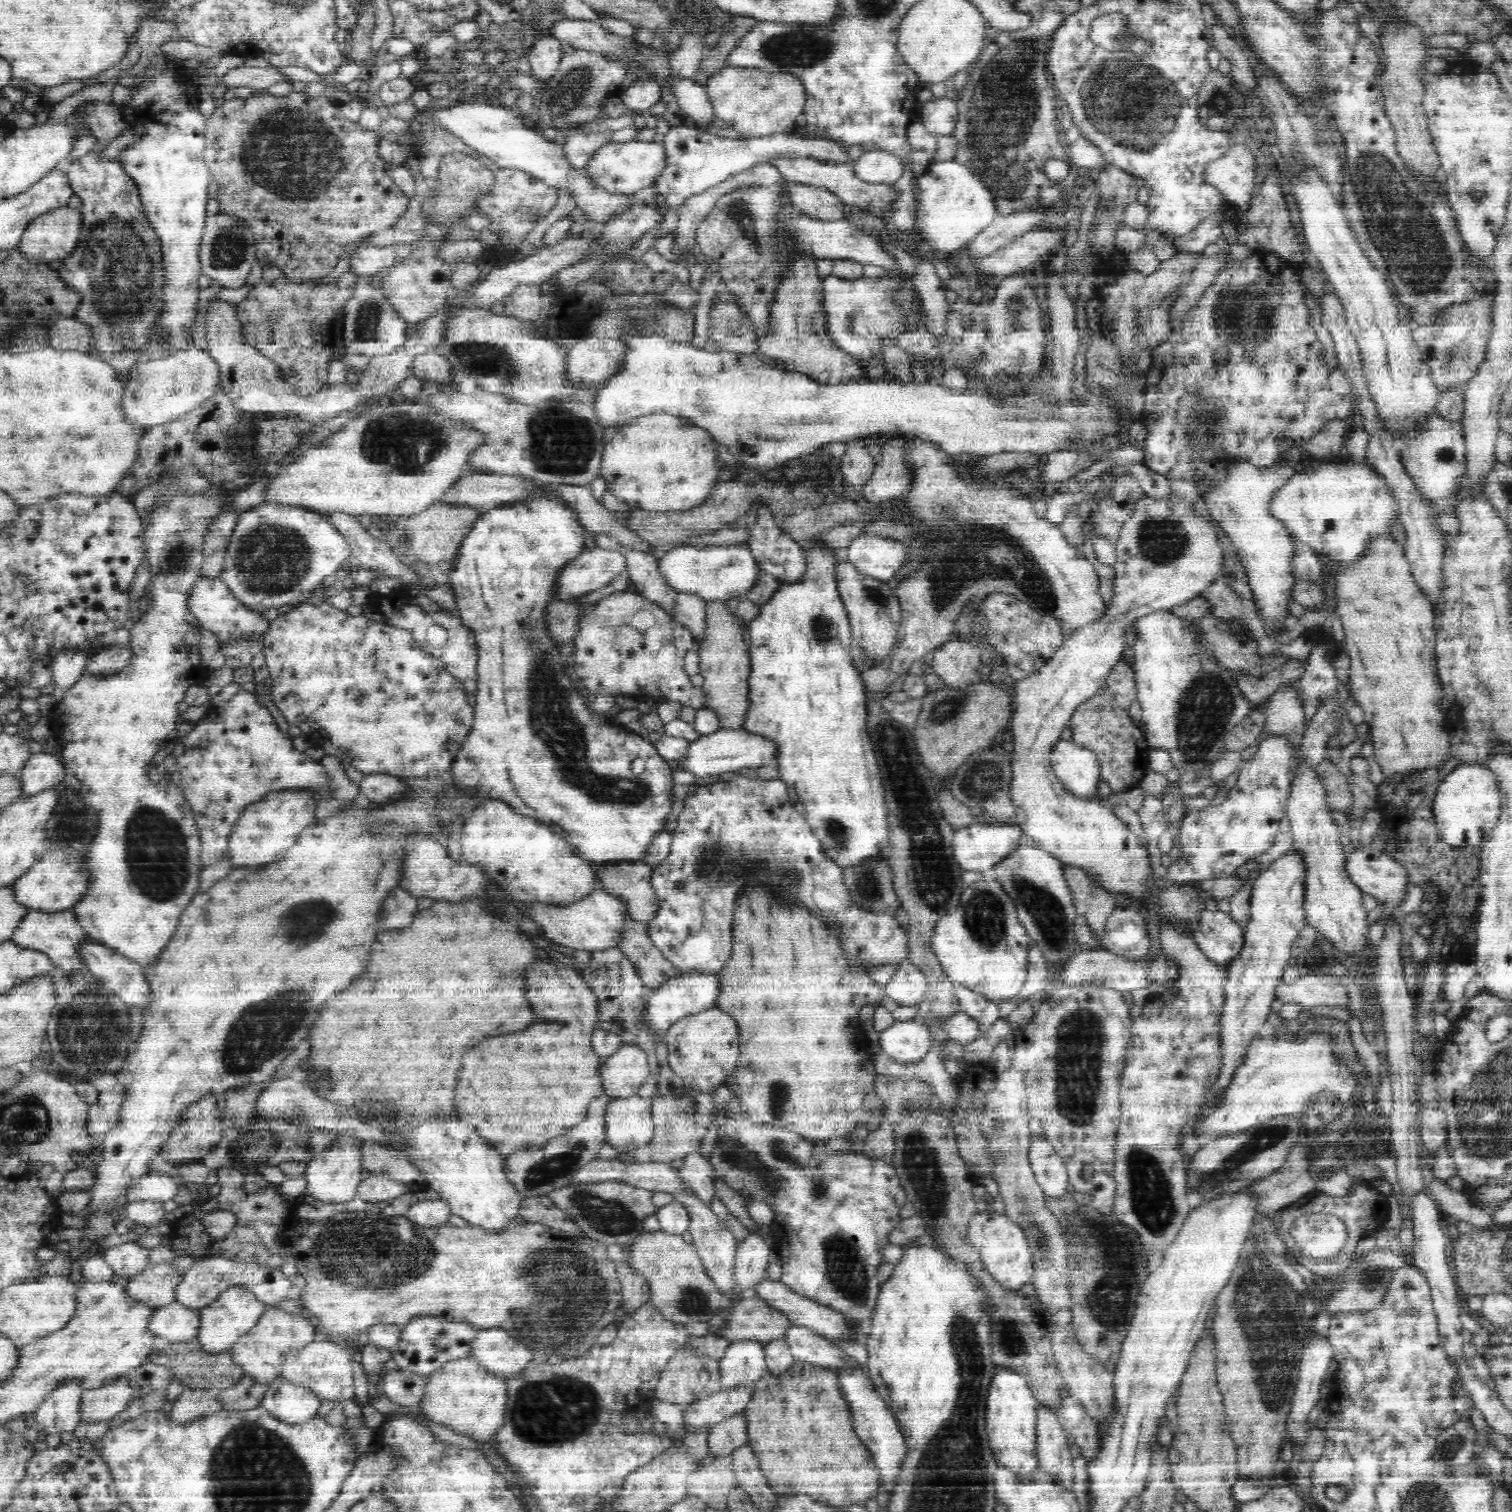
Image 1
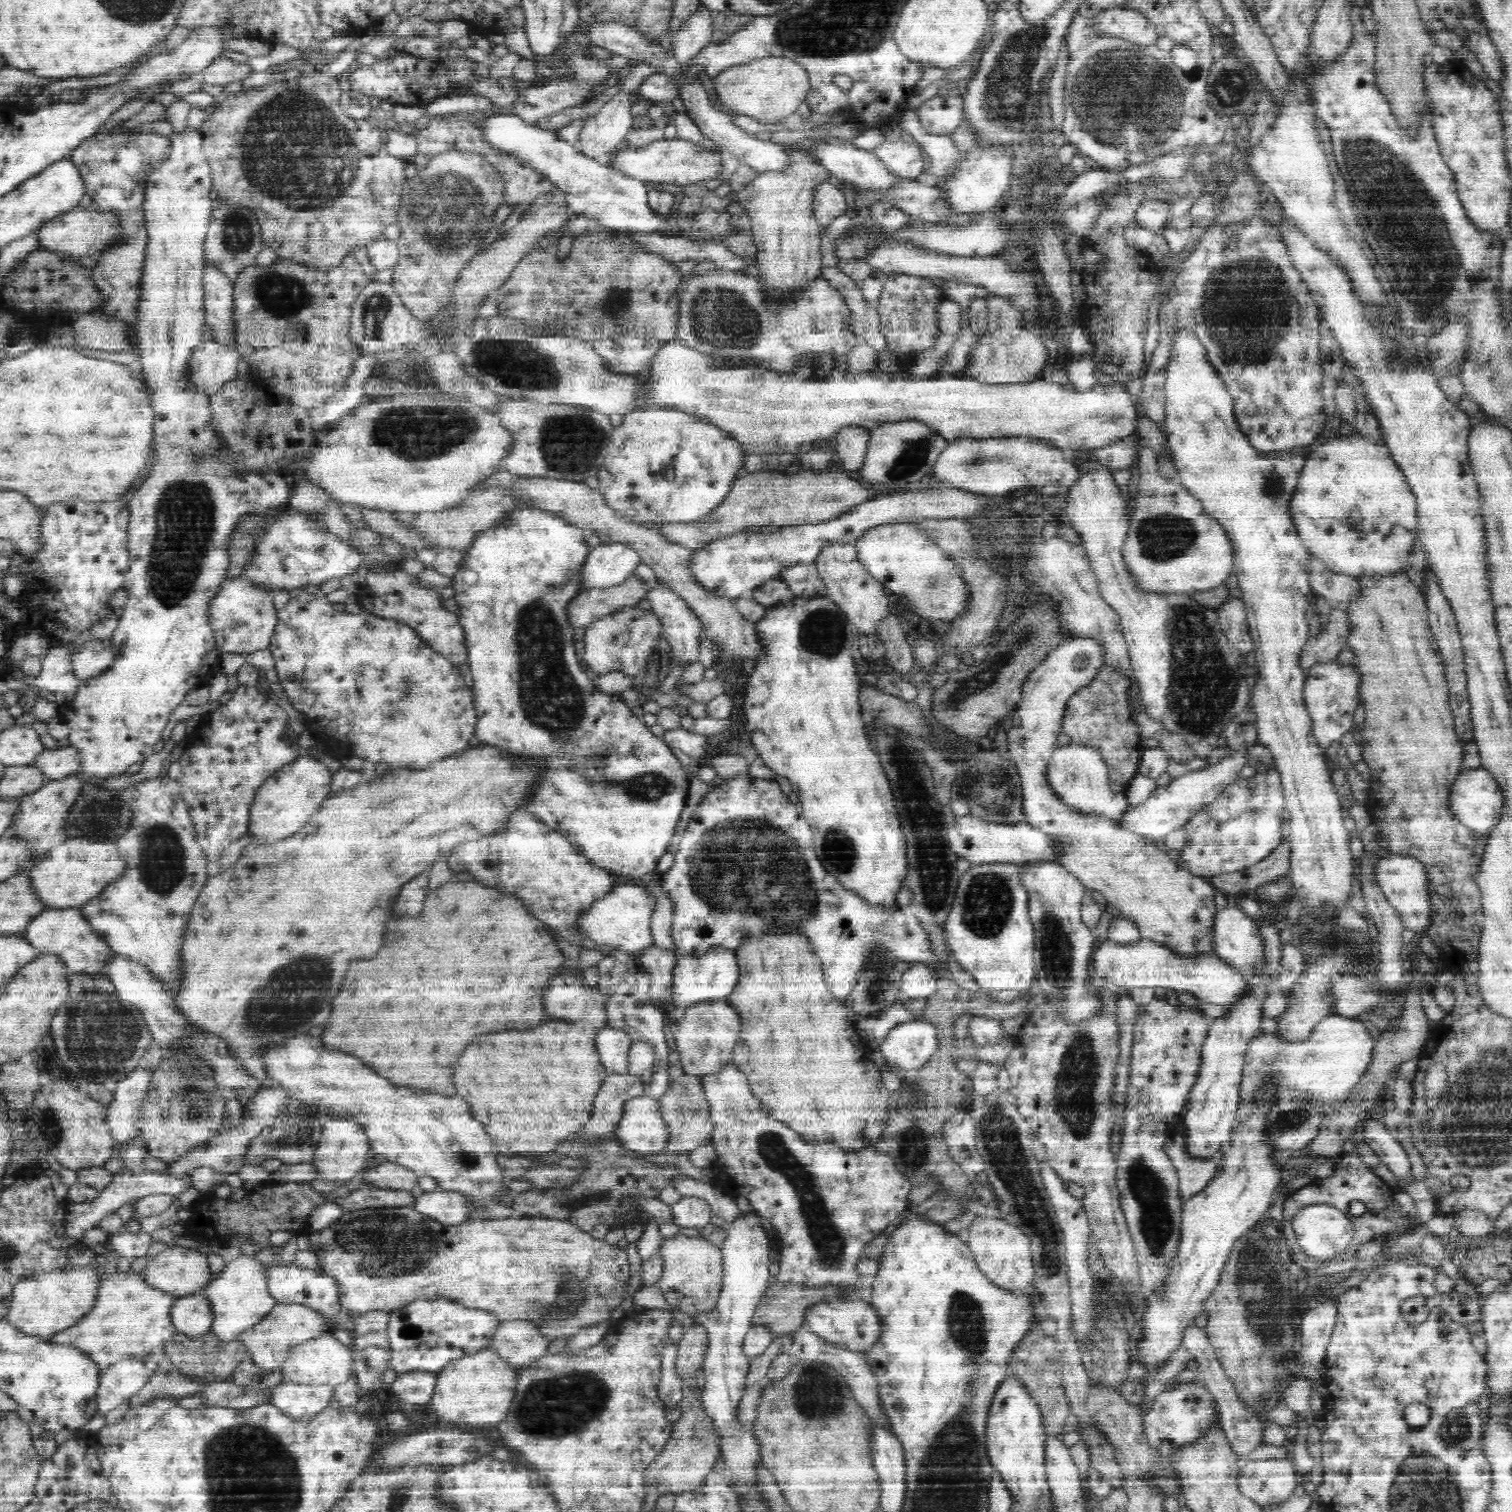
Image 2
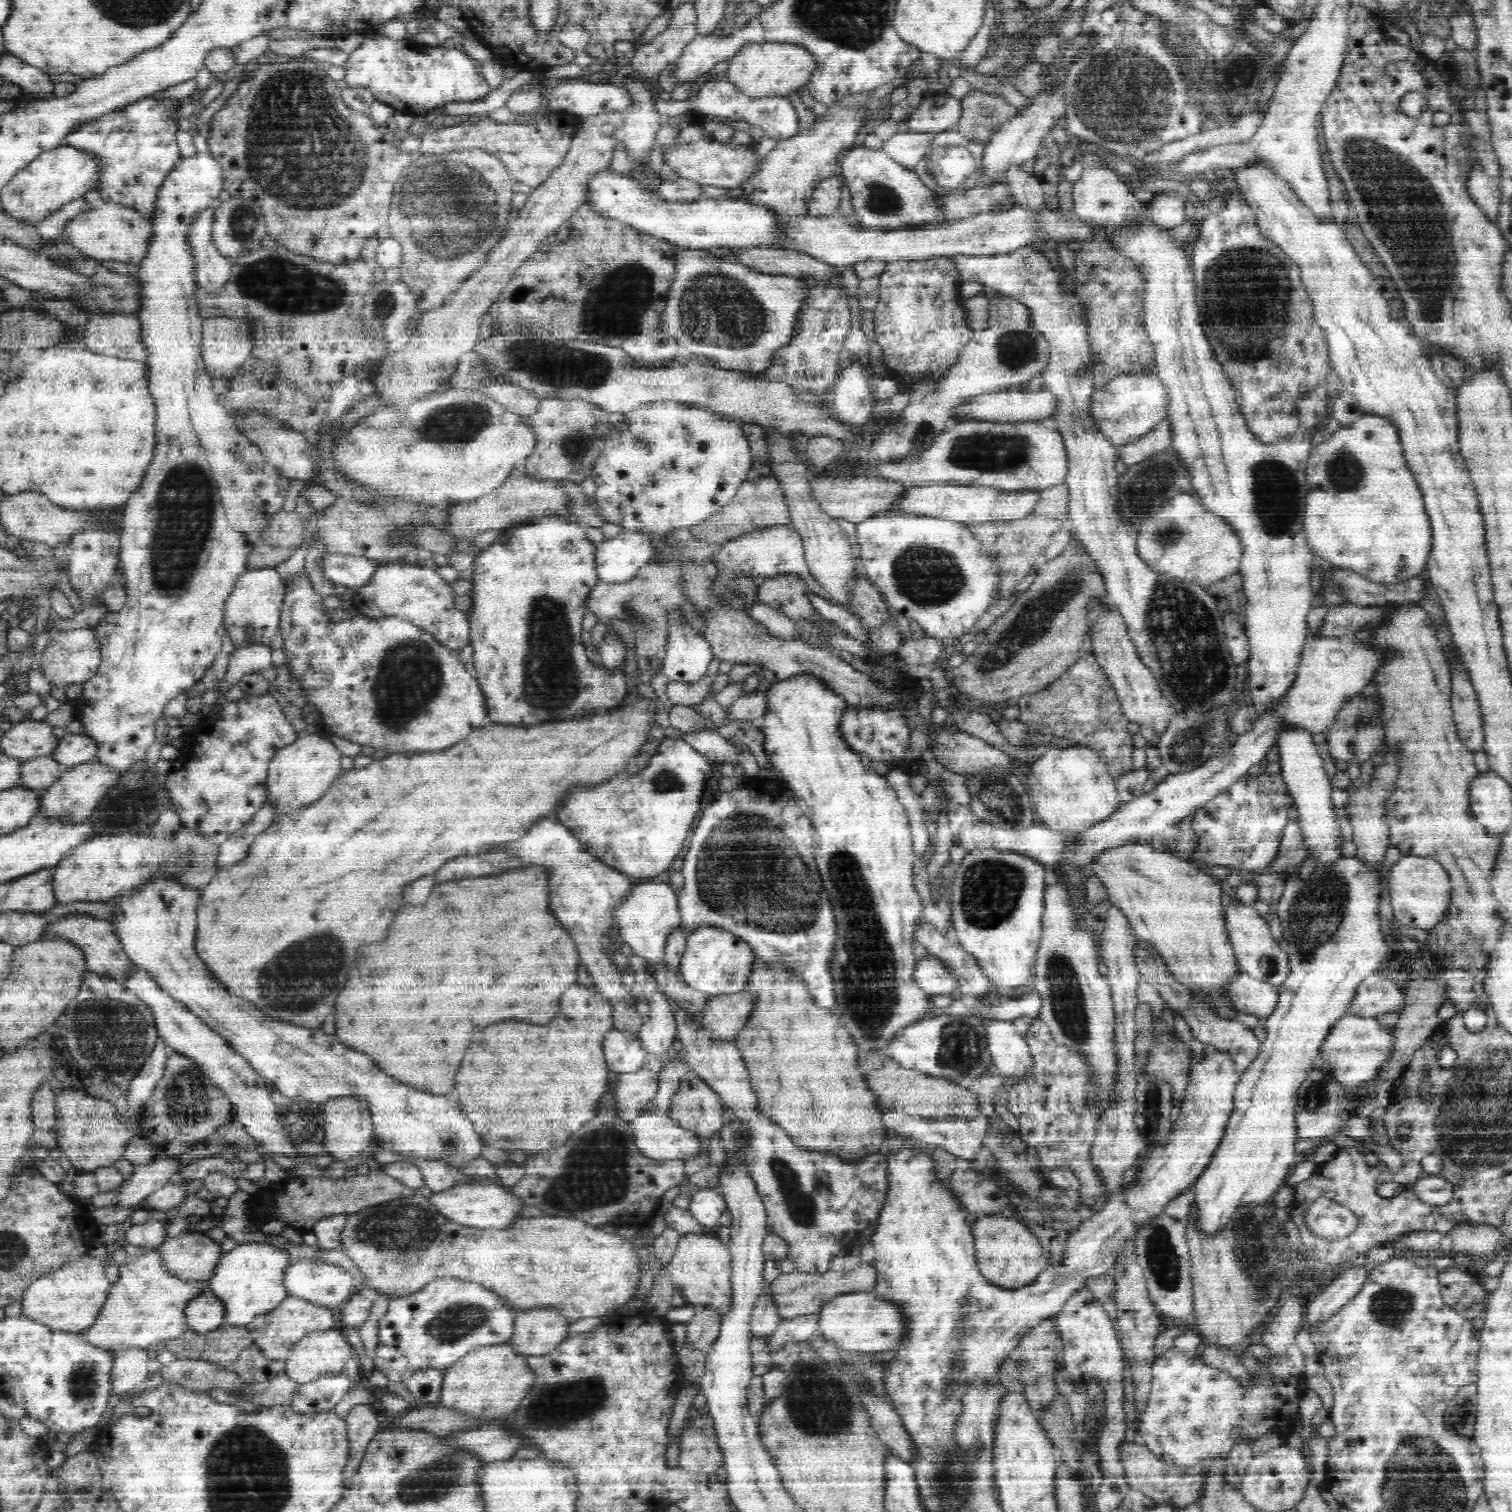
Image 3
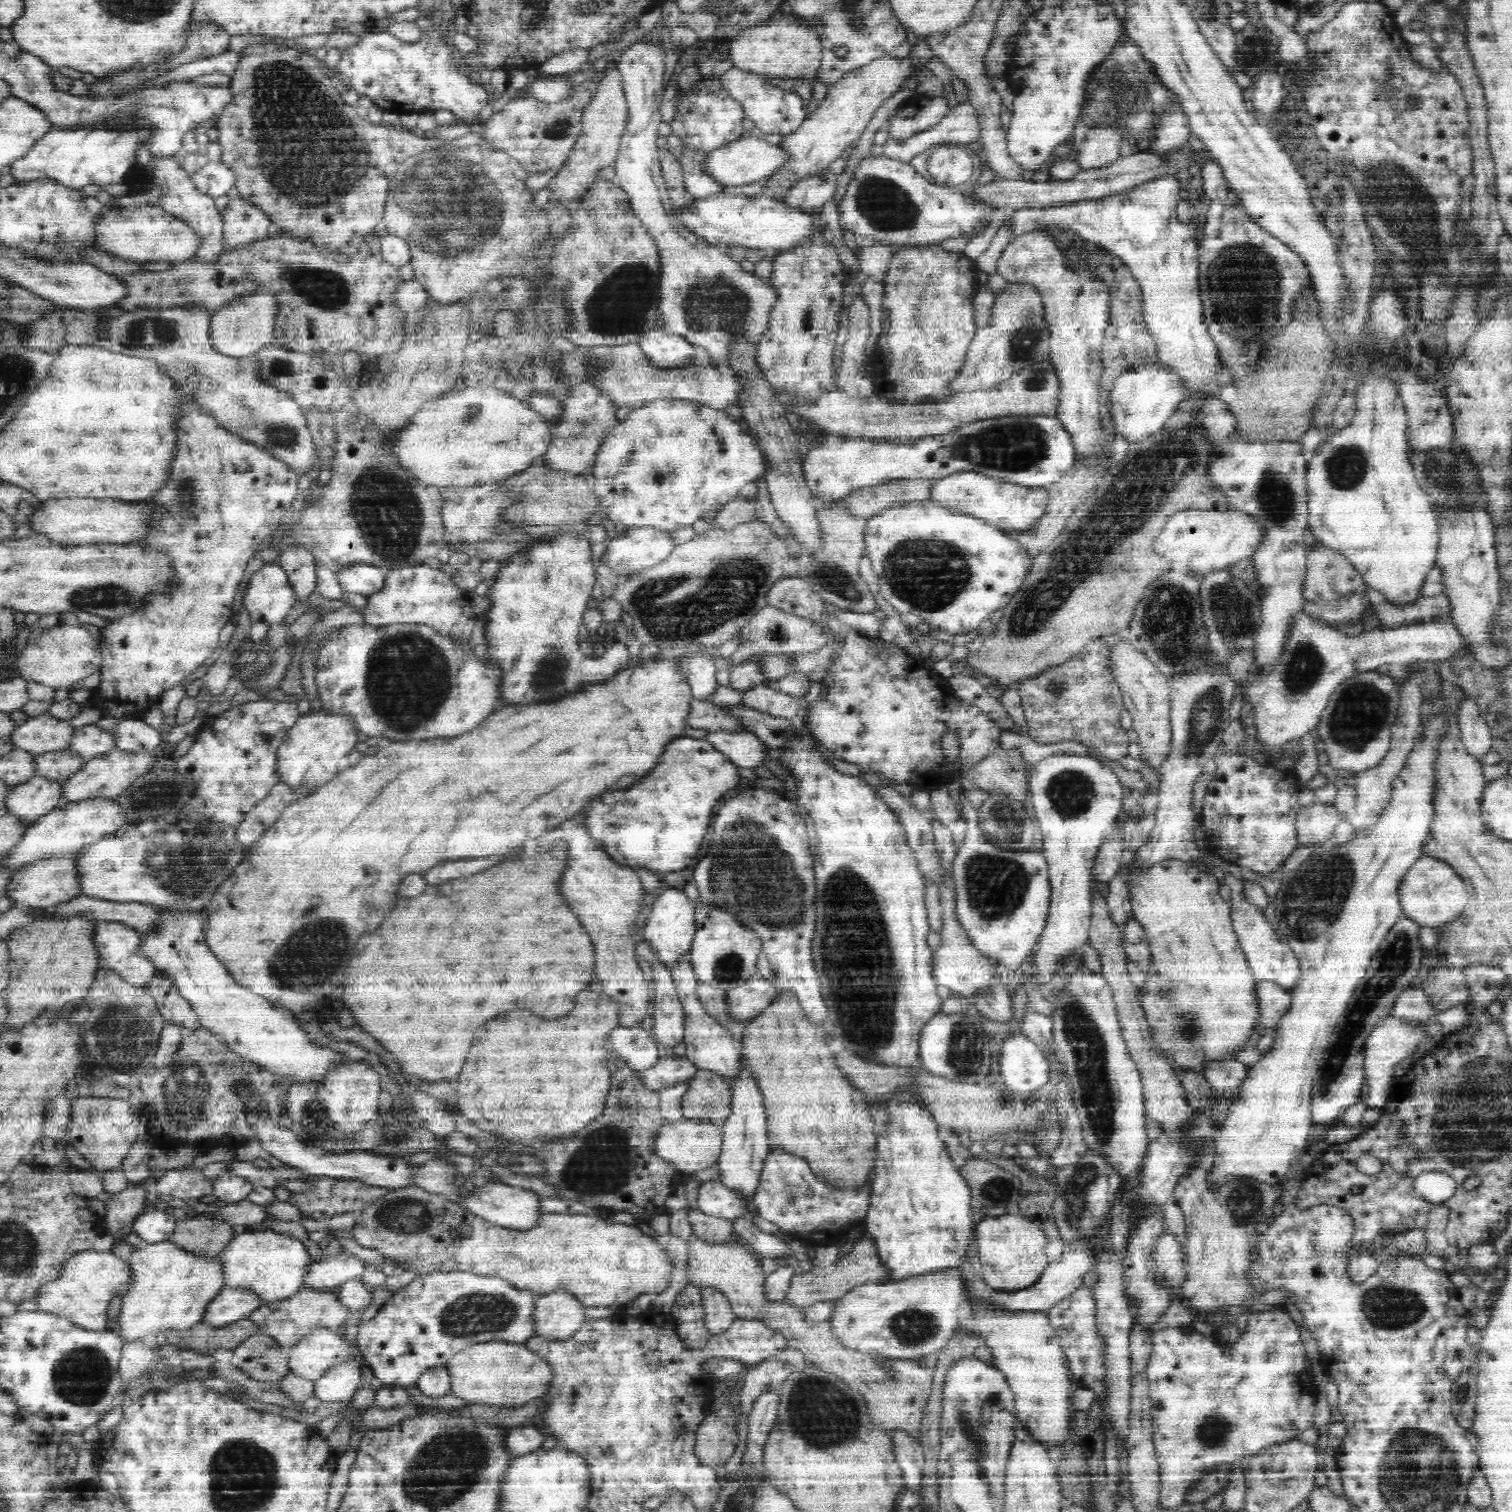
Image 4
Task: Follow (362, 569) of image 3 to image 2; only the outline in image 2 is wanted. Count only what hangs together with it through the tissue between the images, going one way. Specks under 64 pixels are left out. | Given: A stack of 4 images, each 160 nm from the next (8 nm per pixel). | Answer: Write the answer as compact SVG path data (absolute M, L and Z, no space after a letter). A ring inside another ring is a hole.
M288 511L272 524L260 543L260 552L254 562L245 568L242 575L256 582L267 584L274 592L288 589L293 593L308 584L320 585L330 578L346 578L358 572L362 554L354 552L346 541L332 533L322 533L314 528L312 514Z

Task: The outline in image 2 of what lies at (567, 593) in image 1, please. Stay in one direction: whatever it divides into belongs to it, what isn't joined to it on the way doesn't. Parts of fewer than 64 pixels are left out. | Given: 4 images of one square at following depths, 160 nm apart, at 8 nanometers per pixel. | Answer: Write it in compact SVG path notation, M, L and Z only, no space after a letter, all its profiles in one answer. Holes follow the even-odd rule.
M625 542L599 545L592 549L583 568L584 586L608 588L622 584L641 563L641 555Z

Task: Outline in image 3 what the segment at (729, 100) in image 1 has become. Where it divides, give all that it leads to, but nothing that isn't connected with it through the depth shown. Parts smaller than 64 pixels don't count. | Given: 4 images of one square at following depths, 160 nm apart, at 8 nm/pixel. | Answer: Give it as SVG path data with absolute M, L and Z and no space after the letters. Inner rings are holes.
M750 42L745 43L737 54L729 59L728 81L750 96L781 94L787 96L811 80L814 70L818 69L814 53L802 43L790 42Z

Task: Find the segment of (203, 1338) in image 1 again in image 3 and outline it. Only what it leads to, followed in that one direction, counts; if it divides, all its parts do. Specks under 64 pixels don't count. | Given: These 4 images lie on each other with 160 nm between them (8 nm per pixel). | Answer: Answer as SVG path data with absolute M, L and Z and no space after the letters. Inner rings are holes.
M242 1242L234 1250L223 1254L214 1269L209 1289L226 1303L225 1322L246 1325L257 1314L264 1314L280 1306L289 1295L284 1277L293 1262L286 1249L269 1242Z

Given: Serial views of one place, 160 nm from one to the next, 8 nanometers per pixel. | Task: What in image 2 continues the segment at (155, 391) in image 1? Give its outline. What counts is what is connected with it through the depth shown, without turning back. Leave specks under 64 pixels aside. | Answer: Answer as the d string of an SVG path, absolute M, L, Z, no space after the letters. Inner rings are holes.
M205 324L202 344L192 353L191 379L197 388L213 395L225 382L236 379L241 354L236 345L214 340L211 328Z

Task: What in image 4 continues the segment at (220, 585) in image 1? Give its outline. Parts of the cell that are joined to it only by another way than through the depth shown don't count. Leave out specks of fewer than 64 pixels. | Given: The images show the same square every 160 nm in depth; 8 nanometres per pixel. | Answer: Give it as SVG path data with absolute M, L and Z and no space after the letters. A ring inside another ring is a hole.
M276 563L265 564L249 582L243 602L255 620L280 623L297 601L287 572Z

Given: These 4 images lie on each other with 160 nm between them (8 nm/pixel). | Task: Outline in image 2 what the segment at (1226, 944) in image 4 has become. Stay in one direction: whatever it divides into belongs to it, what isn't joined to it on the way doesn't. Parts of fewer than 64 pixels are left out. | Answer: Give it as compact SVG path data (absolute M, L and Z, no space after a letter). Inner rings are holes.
M1081 637L1078 639L1068 639L1063 642L1062 645L1057 646L1048 656L1046 656L1045 660L1042 661L1040 666L1037 666L1030 676L1028 680L1025 682L1023 695L1021 701L1017 704L1015 710L1012 712L1013 714L1013 724L1010 730L1007 732L1008 738L1008 755L1012 759L1012 762L1017 766L1019 776L1021 778L1022 788L1023 788L1023 798L1025 800L1025 822L1030 823L1032 826L1037 826L1054 836L1063 836L1065 838L1063 842L1067 842L1063 844L1063 848L1065 848L1065 853L1061 858L1061 864L1064 865L1074 876L1085 886L1086 890L1097 890L1100 891L1104 898L1106 898L1107 902L1114 908L1114 913L1116 915L1126 917L1130 920L1130 923L1138 929L1138 934L1142 939L1148 939L1149 941L1155 942L1156 944L1162 945L1166 947L1166 949L1170 950L1170 952L1176 955L1182 955L1183 957L1202 957L1206 955L1216 955L1217 956L1217 946L1215 945L1215 918L1217 915L1216 903L1214 902L1214 898L1216 898L1216 893L1218 892L1217 888L1211 883L1210 879L1204 876L1198 876L1196 874L1192 874L1189 870L1186 870L1184 867L1179 865L1179 861L1175 861L1168 857L1168 853L1165 851L1159 850L1156 847L1155 842L1151 842L1149 840L1144 840L1142 837L1139 837L1136 834L1132 834L1128 831L1124 831L1124 829L1118 827L1112 819L1106 818L1096 818L1096 817L1082 817L1074 811L1070 811L1068 807L1064 807L1062 803L1058 802L1056 799L1056 795L1050 791L1050 787L1046 785L1045 773L1046 766L1048 766L1049 758L1052 754L1052 751L1056 748L1056 738L1058 735L1062 733L1062 714L1064 714L1064 704L1066 704L1066 700L1070 698L1070 694L1076 690L1076 688L1080 688L1082 684L1086 684L1088 682L1088 678L1096 671L1101 664L1102 658L1102 649L1100 649L1100 645L1098 643L1094 643L1092 640L1084 640Z

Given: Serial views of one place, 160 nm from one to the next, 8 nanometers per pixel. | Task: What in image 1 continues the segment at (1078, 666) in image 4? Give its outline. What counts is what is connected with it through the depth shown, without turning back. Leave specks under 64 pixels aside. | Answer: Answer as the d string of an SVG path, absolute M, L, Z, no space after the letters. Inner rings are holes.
M1123 657L1116 662L1104 682L1104 686L1090 698L1076 706L1068 727L1072 731L1072 741L1093 750L1102 768L1102 781L1108 782L1113 792L1126 792L1140 785L1149 772L1148 752L1151 747L1145 739L1144 731L1136 725L1128 710L1137 700L1134 669Z

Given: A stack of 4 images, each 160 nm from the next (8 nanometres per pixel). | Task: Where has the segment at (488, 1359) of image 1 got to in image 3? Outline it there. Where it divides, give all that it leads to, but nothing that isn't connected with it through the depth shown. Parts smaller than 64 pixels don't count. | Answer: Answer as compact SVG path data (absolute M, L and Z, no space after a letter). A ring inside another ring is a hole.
M534 1306L534 1308L520 1310L515 1322L515 1333L510 1344L516 1345L520 1354L548 1354L562 1341L568 1338L568 1326L571 1320L557 1306Z

